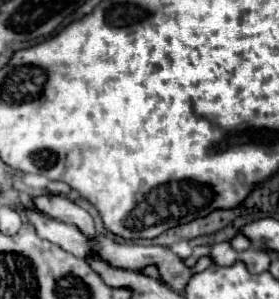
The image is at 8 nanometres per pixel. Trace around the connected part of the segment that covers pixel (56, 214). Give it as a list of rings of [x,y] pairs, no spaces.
[[[43,195],[43,197],[35,197],[33,203],[41,213],[47,213],[49,217],[53,217],[57,221],[75,225],[87,239],[97,237],[91,215],[85,209],[81,209],[79,205],[75,205],[73,201],[69,201],[61,195]]]

